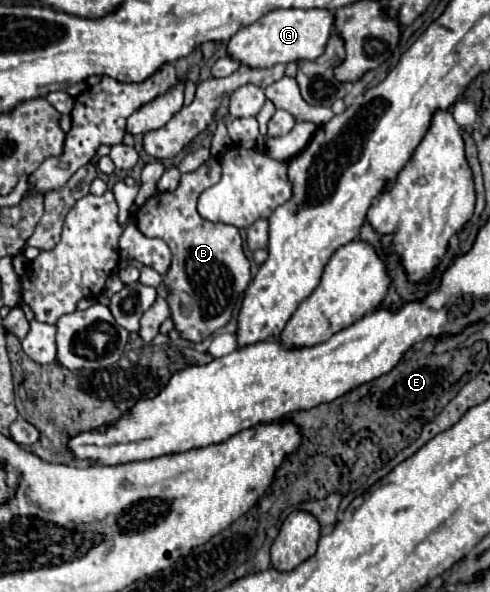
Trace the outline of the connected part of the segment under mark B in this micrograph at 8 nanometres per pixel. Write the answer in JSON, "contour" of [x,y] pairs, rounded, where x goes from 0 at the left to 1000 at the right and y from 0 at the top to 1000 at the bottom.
{"contour":[[[431,265],[402,289],[369,296],[369,309],[353,326],[341,323],[312,329],[276,360],[284,390],[300,400],[333,404],[353,427],[349,451],[333,471],[345,492],[341,512],[357,556],[373,573],[394,579],[431,569],[443,556],[467,546],[476,522],[512,471],[488,387],[476,380],[431,377],[402,360],[402,336],[410,323],[427,319],[447,302],[451,279],[439,265]]]}

